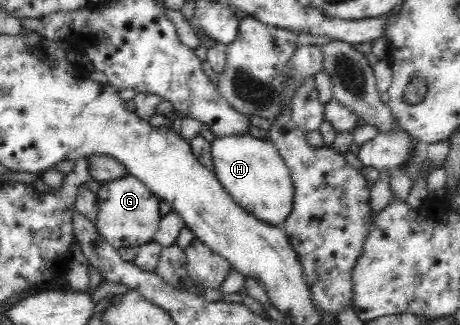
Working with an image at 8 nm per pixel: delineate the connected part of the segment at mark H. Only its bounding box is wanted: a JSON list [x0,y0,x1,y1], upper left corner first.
[210,135,293,226]

